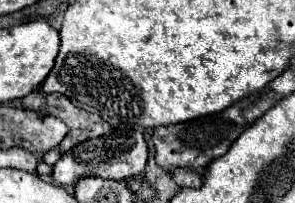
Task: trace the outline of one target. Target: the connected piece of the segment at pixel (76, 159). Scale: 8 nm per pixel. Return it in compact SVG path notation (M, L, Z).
M111 130L109 134L81 142L79 146L65 152L61 160L53 166L51 176L59 186L71 186L77 184L81 178L89 178L89 176L101 176L109 180L131 180L145 170L147 154L149 154L147 144L139 130L129 130L129 132Z

